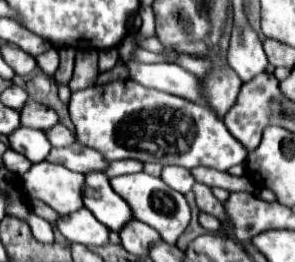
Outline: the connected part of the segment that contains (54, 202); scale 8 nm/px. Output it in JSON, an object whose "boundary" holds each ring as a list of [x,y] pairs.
{"boundary":[[[48,161],[32,165],[26,175],[22,175],[22,187],[26,177],[26,195],[30,199],[40,199],[52,207],[58,215],[68,215],[82,207],[82,185],[84,175],[74,173],[62,165],[52,165]]]}

